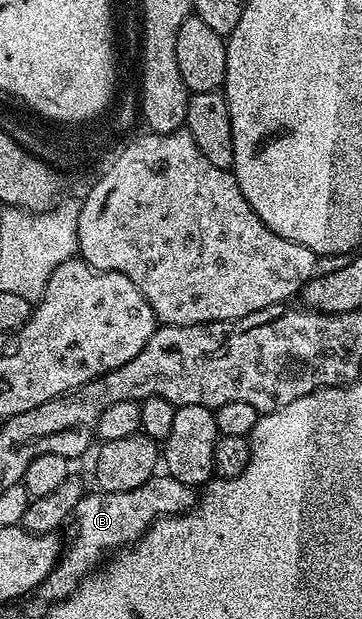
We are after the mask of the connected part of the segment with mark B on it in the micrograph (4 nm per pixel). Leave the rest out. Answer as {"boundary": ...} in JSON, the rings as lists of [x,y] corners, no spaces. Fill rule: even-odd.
{"boundary":[[[155,473],[139,489],[127,489],[126,491],[102,491],[94,490],[92,493],[86,493],[75,505],[71,516],[71,527],[73,523],[73,540],[68,540],[67,546],[62,550],[61,559],[51,569],[51,573],[41,582],[39,595],[48,601],[60,601],[66,599],[71,592],[77,589],[77,584],[87,575],[92,575],[98,567],[106,562],[107,557],[134,544],[144,535],[145,531],[157,519],[163,519],[166,515],[179,515],[182,511],[189,510],[195,503],[194,488],[183,485],[183,481],[175,481],[167,473]]]}

